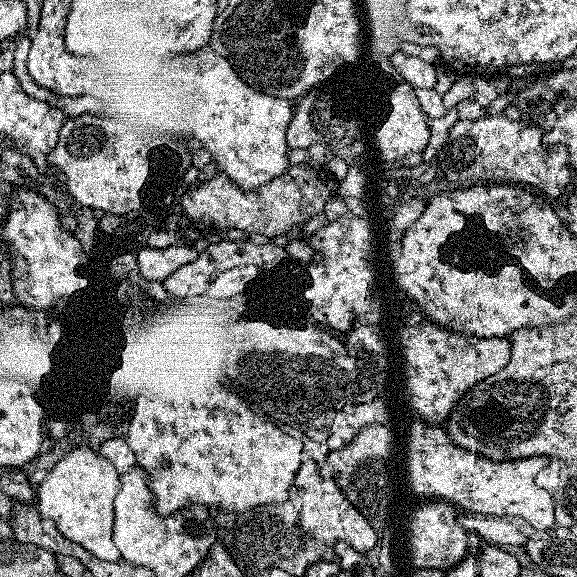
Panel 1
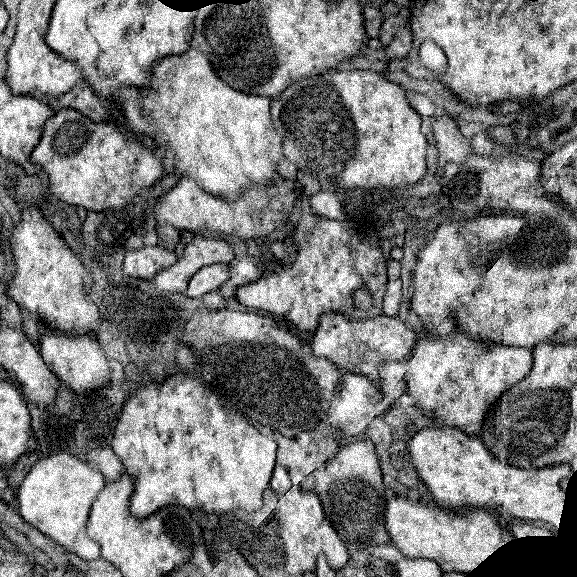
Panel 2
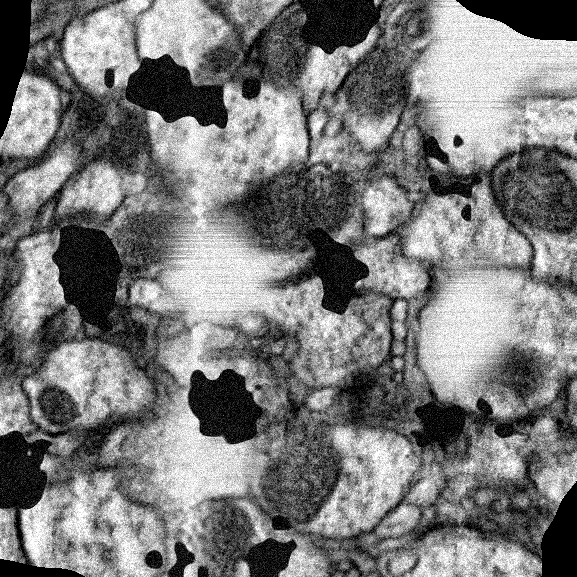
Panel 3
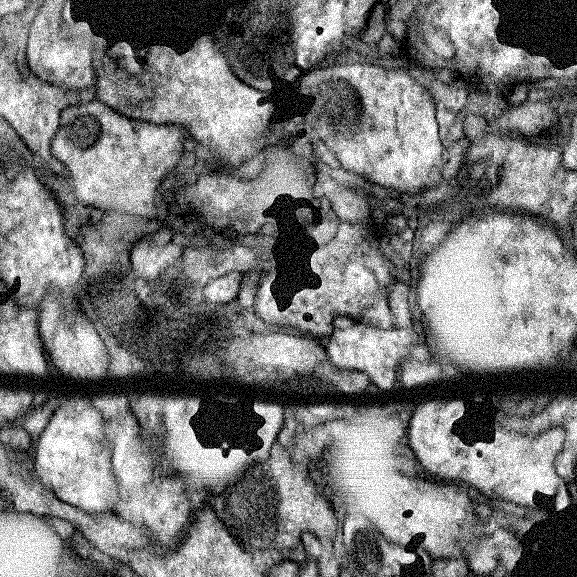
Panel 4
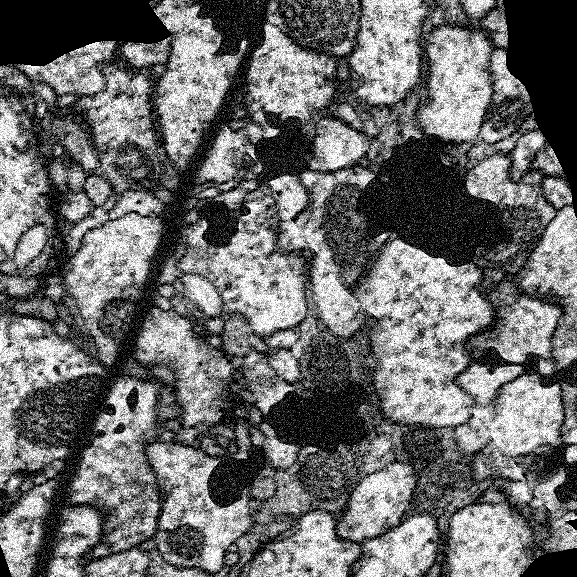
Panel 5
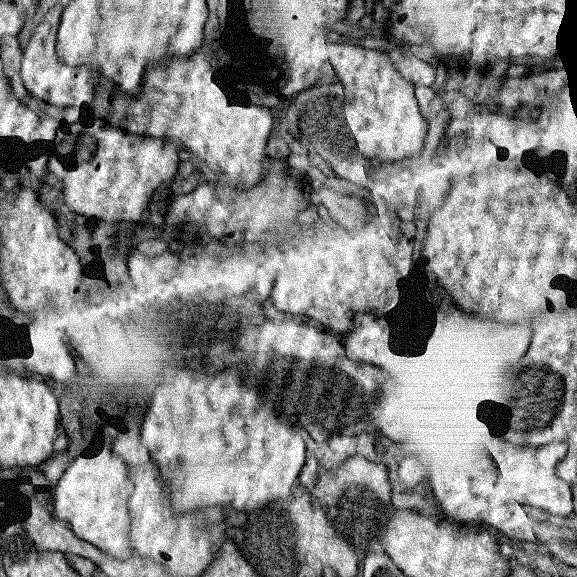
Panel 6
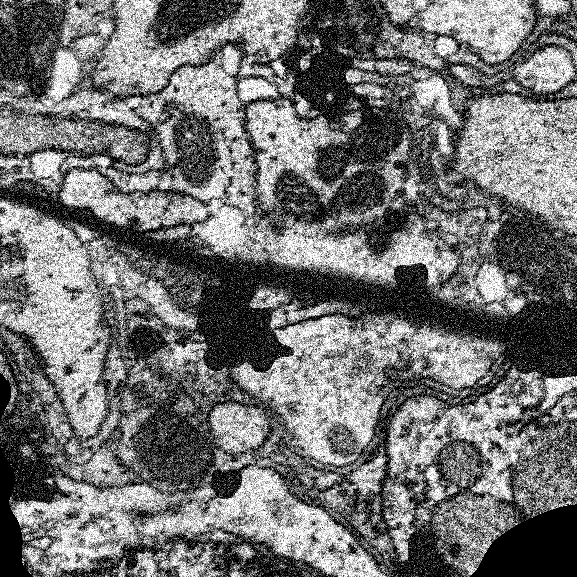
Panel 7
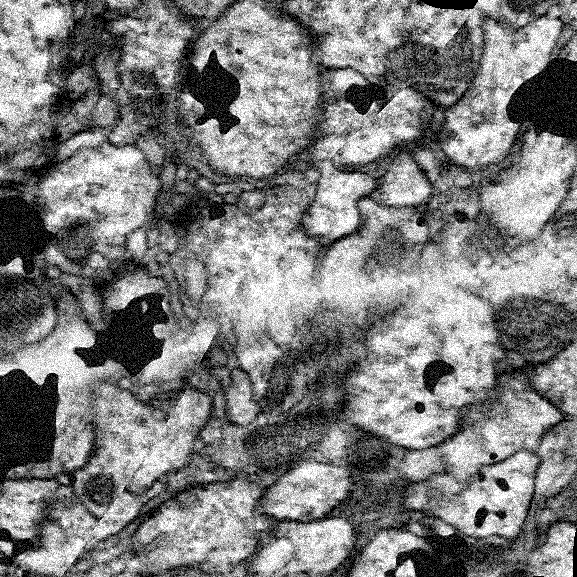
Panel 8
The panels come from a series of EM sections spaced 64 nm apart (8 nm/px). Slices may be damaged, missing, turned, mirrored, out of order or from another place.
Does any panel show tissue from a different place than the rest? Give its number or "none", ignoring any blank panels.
7

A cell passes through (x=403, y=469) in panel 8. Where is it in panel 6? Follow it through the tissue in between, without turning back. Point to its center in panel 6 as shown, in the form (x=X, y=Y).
(x=129, y=447)

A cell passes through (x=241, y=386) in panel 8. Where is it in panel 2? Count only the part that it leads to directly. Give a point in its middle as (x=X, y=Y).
(x=146, y=264)

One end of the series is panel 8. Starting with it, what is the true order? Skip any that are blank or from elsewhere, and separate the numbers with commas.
8, 5, 4, 6, 1, 3, 2

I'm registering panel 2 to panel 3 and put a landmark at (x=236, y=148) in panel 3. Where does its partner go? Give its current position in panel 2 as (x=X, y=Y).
(x=205, y=439)

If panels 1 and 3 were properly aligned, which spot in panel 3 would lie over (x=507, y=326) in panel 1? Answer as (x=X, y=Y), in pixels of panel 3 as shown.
(x=525, y=284)

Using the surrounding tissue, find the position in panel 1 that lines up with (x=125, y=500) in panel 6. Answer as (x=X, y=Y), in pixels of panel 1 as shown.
(x=113, y=500)

